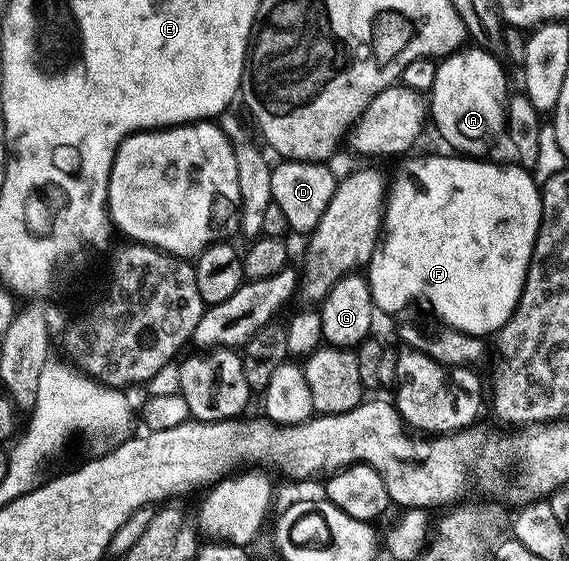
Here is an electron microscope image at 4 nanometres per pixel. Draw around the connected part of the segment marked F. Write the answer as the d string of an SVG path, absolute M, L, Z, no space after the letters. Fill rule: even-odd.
M452 157L456 159L416 159L408 163L396 175L396 183L391 184L386 196L386 222L382 228L380 242L372 255L370 264L370 282L372 285L372 302L384 311L404 311L407 303L416 303L425 299L436 310L436 315L447 326L459 329L469 337L493 334L494 329L506 325L508 316L516 308L516 300L524 288L526 264L532 259L532 240L538 237L540 228L540 191L532 191L534 179L519 165L512 167L484 167L485 160L480 157Z

